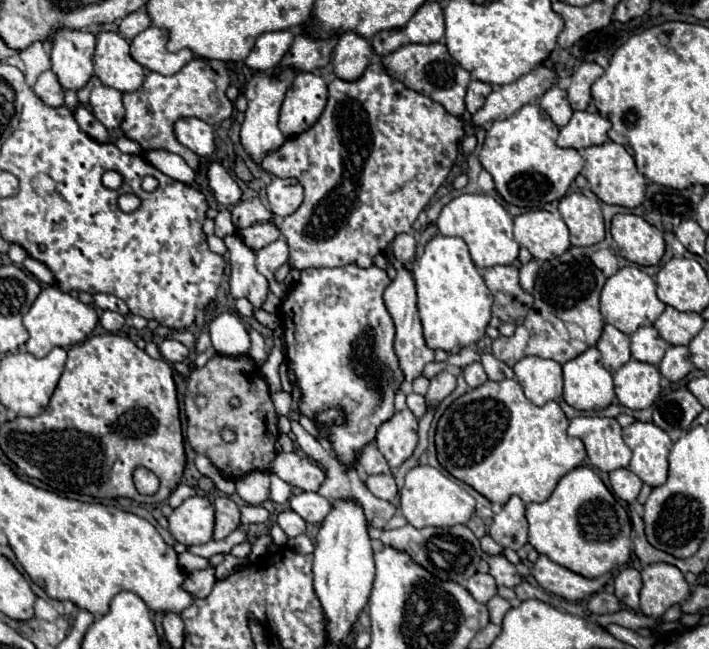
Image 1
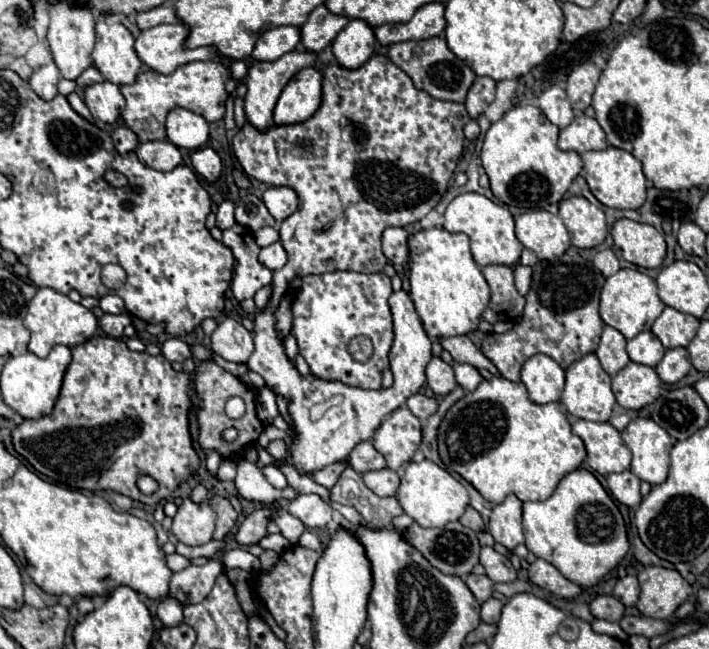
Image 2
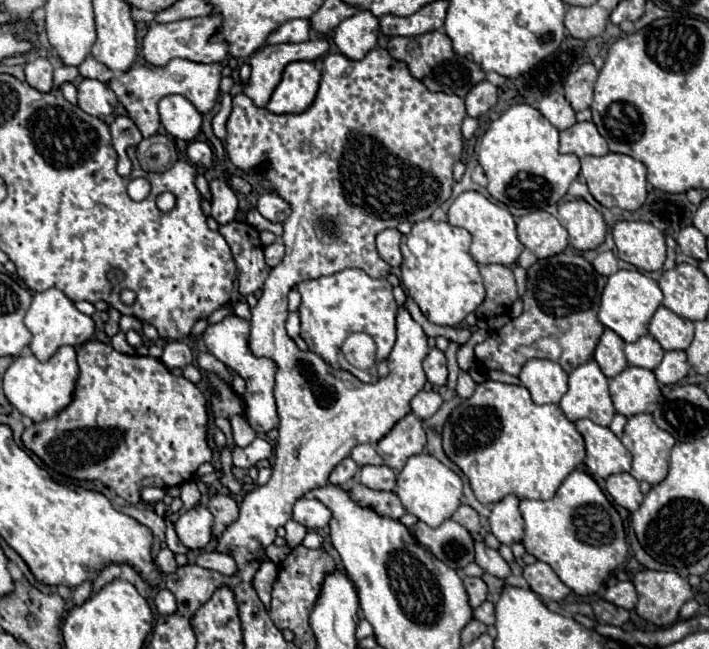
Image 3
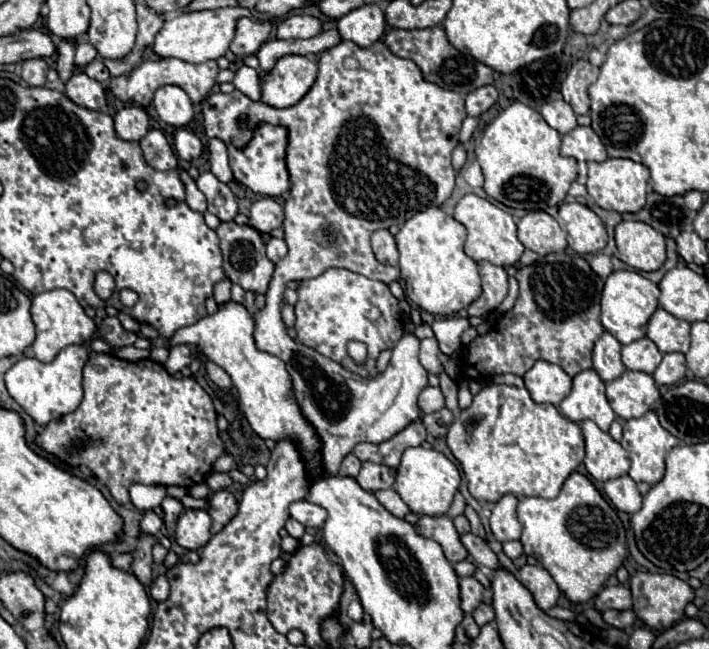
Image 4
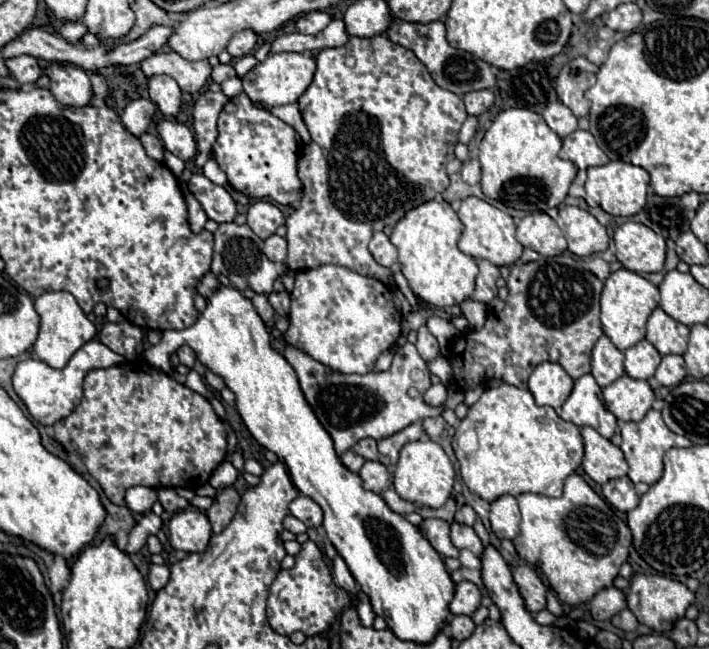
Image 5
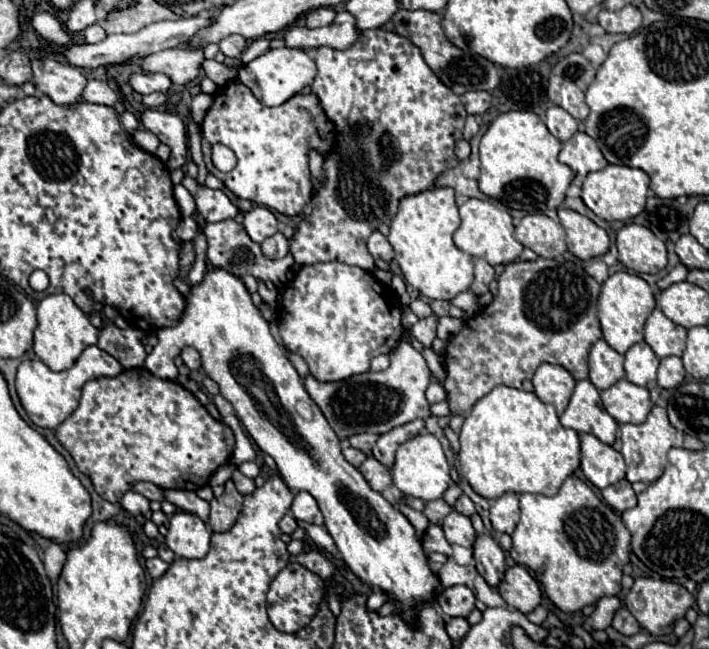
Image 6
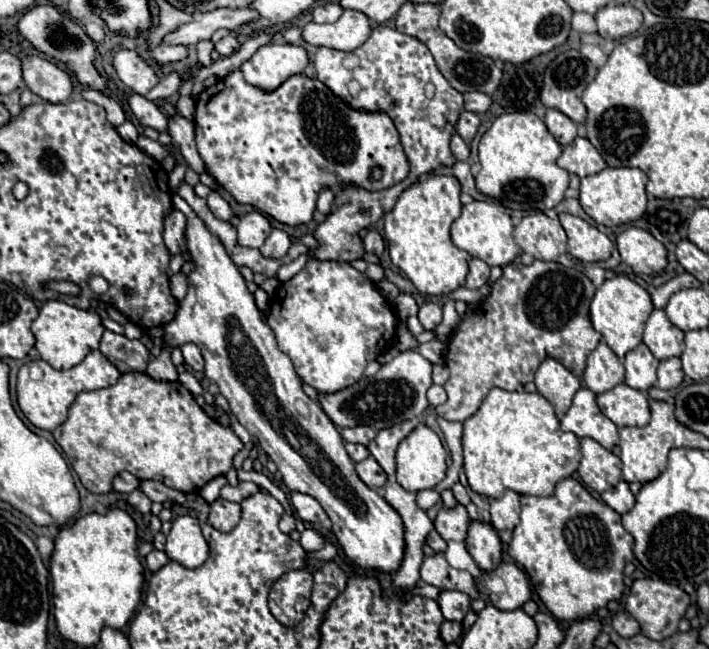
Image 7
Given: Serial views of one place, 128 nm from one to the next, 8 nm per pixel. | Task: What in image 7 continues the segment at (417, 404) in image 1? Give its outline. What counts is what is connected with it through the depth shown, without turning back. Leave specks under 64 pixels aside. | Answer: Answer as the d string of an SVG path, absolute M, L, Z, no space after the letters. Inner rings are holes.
M432 384L432 386L428 388L428 402L430 402L432 406L440 406L440 404L444 404L444 400L446 400L446 392L444 392L444 388Z

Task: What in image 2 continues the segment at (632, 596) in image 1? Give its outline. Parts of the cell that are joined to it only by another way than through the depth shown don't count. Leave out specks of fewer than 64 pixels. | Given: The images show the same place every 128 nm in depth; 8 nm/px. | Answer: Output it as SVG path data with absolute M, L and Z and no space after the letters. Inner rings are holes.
M624 576L616 582L616 588L614 588L614 596L624 604L624 606L634 606L638 602L638 596L640 596L640 586L638 586L638 580L636 576Z

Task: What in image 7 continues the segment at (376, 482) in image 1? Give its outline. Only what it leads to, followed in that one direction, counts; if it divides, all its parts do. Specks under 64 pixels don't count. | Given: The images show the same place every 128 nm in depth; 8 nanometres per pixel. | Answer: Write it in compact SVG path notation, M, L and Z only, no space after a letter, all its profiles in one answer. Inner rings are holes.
M368 456L362 462L358 462L356 464L356 472L364 480L364 484L370 486L372 490L382 488L386 484L386 472L380 468L380 464L372 456Z

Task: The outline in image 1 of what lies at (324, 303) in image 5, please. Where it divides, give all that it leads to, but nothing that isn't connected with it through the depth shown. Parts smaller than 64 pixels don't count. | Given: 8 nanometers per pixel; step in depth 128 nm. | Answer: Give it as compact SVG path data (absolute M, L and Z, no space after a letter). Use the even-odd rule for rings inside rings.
M356 264L338 268L306 268L278 308L286 340L286 358L292 364L296 386L302 394L298 400L300 414L316 422L316 416L328 408L342 410L342 424L324 426L324 434L342 466L356 466L356 456L360 456L364 444L374 442L380 424L394 416L394 394L404 382L404 372L400 370L398 356L394 352L394 324L382 300L382 292L388 284L390 278L386 270L374 264L372 268L356 268Z

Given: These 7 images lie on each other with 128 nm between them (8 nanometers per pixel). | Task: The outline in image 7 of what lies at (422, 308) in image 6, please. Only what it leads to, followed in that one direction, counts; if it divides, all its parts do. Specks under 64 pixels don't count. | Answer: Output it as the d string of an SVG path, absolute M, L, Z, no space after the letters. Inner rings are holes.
M400 292L398 298L396 298L396 310L398 310L398 317L404 320L408 316L416 316L418 314L418 304L416 304L416 300L412 296Z

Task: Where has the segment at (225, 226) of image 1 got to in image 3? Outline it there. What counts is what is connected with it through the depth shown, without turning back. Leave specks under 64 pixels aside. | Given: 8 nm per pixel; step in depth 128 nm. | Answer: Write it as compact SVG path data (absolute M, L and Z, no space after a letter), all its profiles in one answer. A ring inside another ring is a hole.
M214 180L214 182L210 182L210 190L212 190L214 220L218 224L232 222L238 214L238 200L236 200L236 194L232 192L232 188L222 180Z

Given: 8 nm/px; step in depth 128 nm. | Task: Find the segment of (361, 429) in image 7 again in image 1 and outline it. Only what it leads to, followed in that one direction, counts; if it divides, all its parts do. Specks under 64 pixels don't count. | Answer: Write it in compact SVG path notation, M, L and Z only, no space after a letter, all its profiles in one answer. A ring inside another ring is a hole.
M368 444L358 460L358 466L366 472L366 474L388 474L390 468L384 460L384 456L378 452L378 448L374 444Z

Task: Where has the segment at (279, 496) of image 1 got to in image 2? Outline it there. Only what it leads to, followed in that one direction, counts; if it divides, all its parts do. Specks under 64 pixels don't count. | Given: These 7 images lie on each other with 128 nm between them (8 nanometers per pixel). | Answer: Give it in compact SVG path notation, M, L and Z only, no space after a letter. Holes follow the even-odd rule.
M264 466L262 470L264 470L264 474L266 474L268 482L270 482L274 488L282 490L282 488L286 488L286 486L288 486L288 482L286 482L286 476L284 476L284 474L282 474L278 468L274 468L274 466Z

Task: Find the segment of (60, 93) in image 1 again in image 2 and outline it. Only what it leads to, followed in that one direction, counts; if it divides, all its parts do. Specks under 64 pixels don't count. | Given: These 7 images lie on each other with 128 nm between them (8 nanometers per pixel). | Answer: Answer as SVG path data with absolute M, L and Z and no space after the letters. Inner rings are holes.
M46 64L38 70L34 70L32 78L30 78L30 88L42 98L42 100L52 100L58 94L58 80L60 80L60 72L56 68L56 64Z

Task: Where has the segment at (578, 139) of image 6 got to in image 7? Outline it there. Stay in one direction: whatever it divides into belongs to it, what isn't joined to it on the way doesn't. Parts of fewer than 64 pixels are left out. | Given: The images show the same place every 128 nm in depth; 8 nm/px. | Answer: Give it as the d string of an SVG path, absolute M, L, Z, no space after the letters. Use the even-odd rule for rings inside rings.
M576 138L572 144L562 148L562 156L558 158L558 166L568 170L576 176L588 176L596 174L606 168L604 158L598 154L598 150L590 144L588 138Z

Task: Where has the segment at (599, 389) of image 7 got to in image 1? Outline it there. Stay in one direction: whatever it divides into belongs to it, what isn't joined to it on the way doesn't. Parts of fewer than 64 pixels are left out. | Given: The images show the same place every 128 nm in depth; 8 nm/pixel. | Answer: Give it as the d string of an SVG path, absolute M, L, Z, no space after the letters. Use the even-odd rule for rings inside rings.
M612 324L604 326L604 332L596 346L602 354L602 364L608 372L616 372L620 366L624 366L632 358L630 356L630 336L620 332Z

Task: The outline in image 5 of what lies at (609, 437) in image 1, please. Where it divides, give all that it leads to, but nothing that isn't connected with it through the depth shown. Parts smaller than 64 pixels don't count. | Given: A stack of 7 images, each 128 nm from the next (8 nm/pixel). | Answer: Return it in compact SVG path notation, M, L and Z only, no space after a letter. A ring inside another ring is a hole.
M584 426L582 438L584 438L584 472L598 484L606 484L612 478L622 478L628 474L628 464L624 460L624 452L614 446L608 438L600 436L594 428Z

